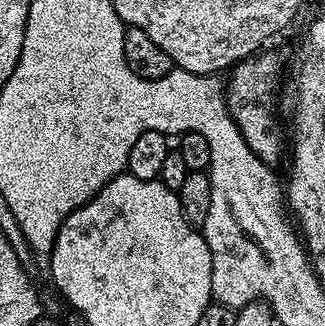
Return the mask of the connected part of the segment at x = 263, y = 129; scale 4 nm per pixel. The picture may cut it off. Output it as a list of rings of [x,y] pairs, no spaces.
[[[269,49],[244,59],[231,68],[226,79],[226,98],[232,116],[240,126],[246,145],[263,163],[276,165],[286,155],[286,135],[276,124],[276,90],[280,87],[280,59]]]

